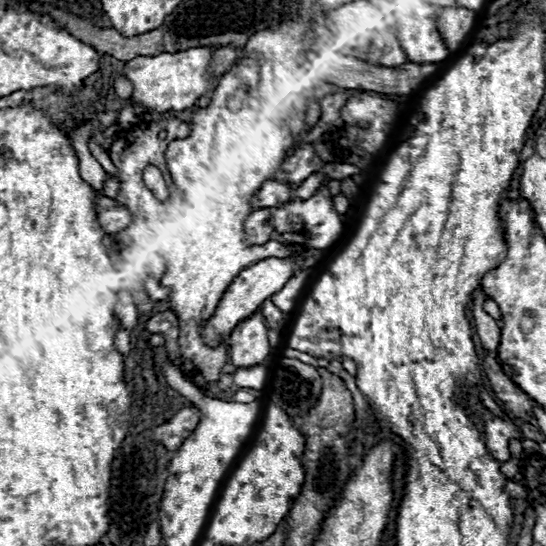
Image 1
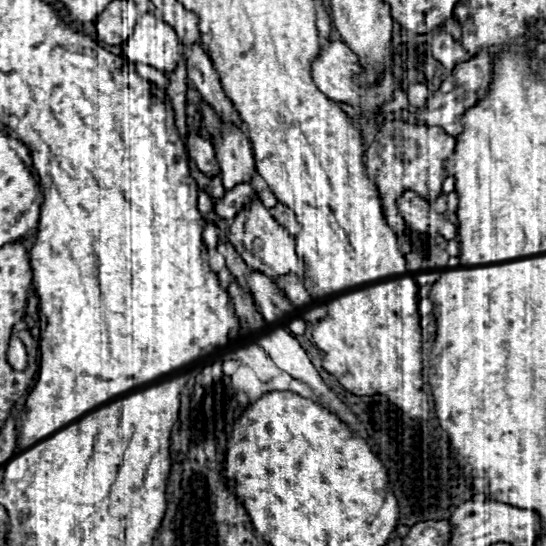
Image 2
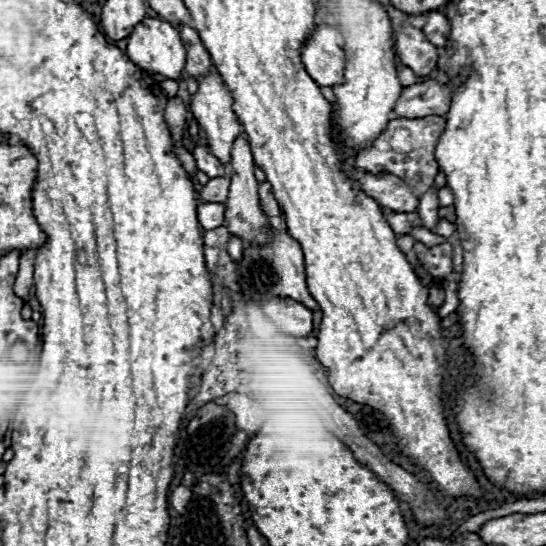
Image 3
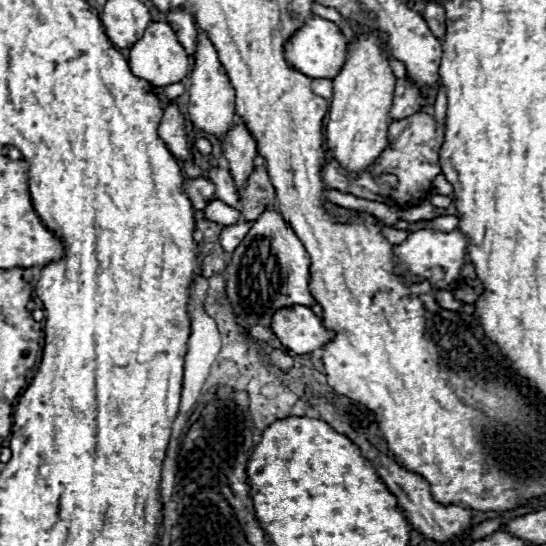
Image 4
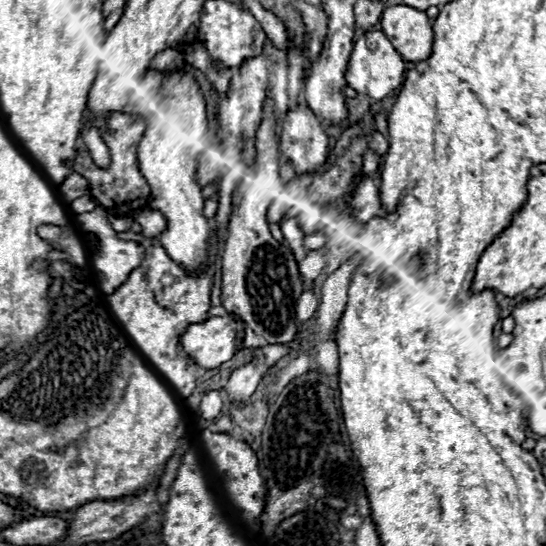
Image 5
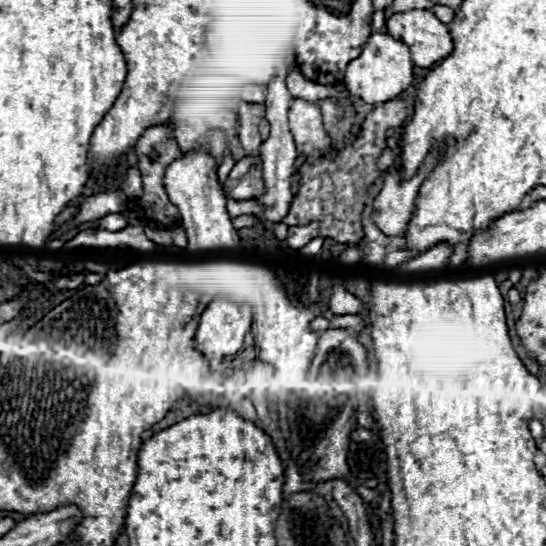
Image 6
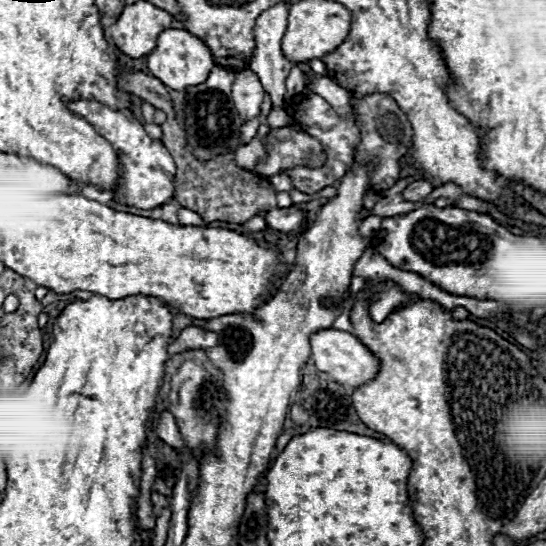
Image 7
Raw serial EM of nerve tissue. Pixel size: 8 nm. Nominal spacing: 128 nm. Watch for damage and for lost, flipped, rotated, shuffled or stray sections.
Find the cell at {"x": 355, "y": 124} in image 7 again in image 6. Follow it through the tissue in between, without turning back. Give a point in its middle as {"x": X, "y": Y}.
{"x": 195, "y": 127}

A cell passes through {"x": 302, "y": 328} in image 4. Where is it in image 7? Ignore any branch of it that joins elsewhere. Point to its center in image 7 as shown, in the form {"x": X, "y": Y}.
{"x": 341, "y": 354}

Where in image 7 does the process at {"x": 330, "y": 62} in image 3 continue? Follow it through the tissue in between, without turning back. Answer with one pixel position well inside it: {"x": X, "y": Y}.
{"x": 316, "y": 26}

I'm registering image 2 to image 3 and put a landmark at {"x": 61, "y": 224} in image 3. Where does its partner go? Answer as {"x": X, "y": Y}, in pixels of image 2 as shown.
{"x": 64, "y": 232}

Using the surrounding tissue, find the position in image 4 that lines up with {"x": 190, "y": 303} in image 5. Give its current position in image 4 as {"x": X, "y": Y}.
{"x": 339, "y": 298}

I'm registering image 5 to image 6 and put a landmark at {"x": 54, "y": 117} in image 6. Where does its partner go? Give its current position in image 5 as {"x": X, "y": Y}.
{"x": 29, "y": 109}

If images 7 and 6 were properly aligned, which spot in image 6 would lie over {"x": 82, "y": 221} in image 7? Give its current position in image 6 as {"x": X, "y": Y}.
{"x": 470, "y": 250}

